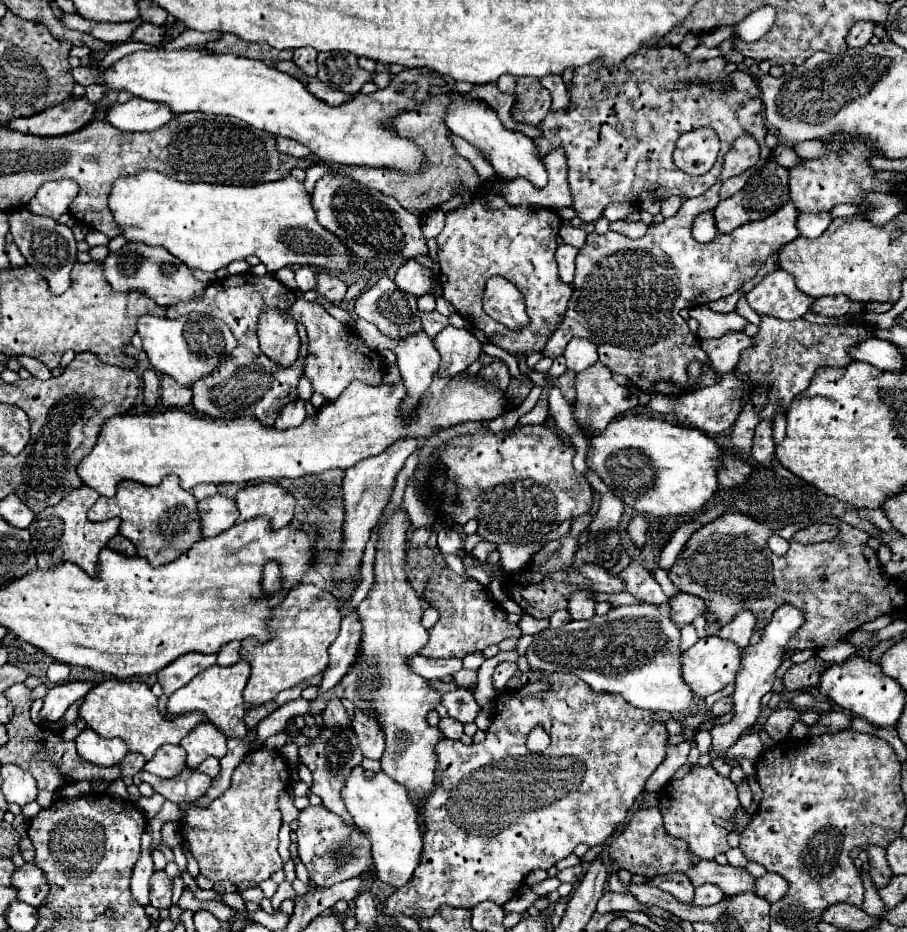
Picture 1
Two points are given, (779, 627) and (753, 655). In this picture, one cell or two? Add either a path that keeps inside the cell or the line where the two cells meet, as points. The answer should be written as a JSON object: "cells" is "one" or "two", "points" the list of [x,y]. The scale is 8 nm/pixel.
{"cells":"one","points":[[755,658]]}

